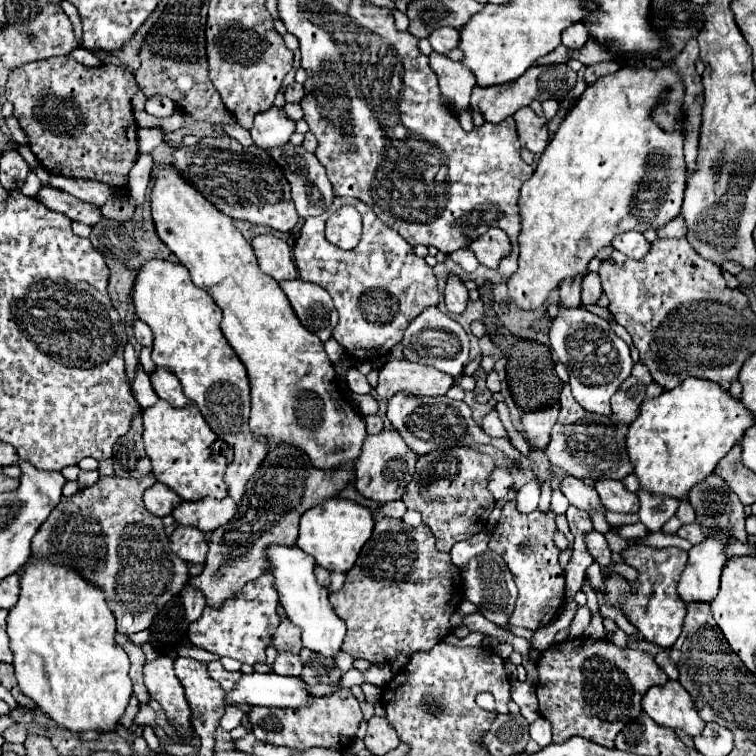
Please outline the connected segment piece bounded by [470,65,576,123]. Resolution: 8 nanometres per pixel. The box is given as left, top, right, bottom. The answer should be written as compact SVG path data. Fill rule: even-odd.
M536 65L536 67L530 67L522 77L518 77L518 81L510 81L510 85L498 85L490 89L474 87L470 107L474 111L480 111L488 123L500 123L506 117L514 115L520 107L530 105L532 99L562 101L574 89L574 85L576 85L576 73L568 69L568 65Z

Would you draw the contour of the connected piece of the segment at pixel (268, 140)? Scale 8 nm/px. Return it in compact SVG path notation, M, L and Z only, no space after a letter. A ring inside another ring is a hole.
M268 109L254 117L254 127L250 129L252 141L262 149L274 149L288 143L294 133L294 121L290 121L282 109Z

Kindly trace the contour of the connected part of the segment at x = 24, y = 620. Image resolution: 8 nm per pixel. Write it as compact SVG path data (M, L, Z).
M28 561L20 581L20 599L8 613L8 637L14 653L14 675L26 697L50 719L54 727L70 733L82 731L114 731L126 711L132 695L128 677L130 661L124 649L114 641L116 619L108 609L100 589L94 589L72 569L64 565L46 565L46 561Z

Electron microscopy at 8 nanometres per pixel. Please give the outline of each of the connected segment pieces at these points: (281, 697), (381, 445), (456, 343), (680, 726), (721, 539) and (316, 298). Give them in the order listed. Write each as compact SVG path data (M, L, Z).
M274 671L270 673L252 673L244 675L242 681L234 687L234 693L228 693L226 703L248 703L260 707L306 707L314 695L308 691L308 685L302 677L286 677Z
M394 429L382 431L378 435L368 435L364 439L362 453L356 459L356 487L364 497L374 499L380 505L402 499L402 493L414 475L414 465L416 453L402 441L402 437L398 437L398 433L394 433Z
M428 307L422 311L406 329L404 333L404 355L408 361L424 363L430 367L436 367L442 373L448 373L452 377L460 377L464 365L468 363L468 351L470 351L470 339L468 333L462 329L460 323L456 323L448 313L440 311L438 307Z
M678 681L650 687L642 697L642 709L658 725L684 731L690 737L698 737L704 729L704 721L694 709L694 701Z
M712 529L710 535L688 551L688 565L678 581L678 595L690 601L712 601L718 595L720 575L728 563L726 547L732 541L732 529Z
M302 279L280 281L282 291L286 293L292 309L300 317L302 325L316 333L322 341L332 337L332 329L338 321L338 313L332 305L332 297L318 285L306 283Z

